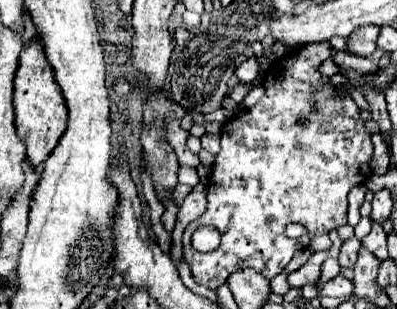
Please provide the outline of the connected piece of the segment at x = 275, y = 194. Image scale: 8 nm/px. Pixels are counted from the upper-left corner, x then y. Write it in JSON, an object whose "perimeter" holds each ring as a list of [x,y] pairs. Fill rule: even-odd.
{"perimeter":[[[325,42],[325,44],[305,44],[305,46],[297,48],[297,50],[293,50],[291,54],[287,54],[287,56],[275,60],[275,62],[271,64],[271,68],[267,70],[265,80],[263,80],[263,86],[265,86],[265,90],[267,90],[265,96],[263,96],[253,108],[235,112],[235,114],[223,124],[223,130],[221,130],[221,152],[215,156],[213,170],[211,170],[211,178],[209,178],[209,188],[207,188],[207,202],[209,202],[209,204],[207,204],[207,212],[205,212],[201,218],[197,218],[195,222],[191,222],[191,224],[185,228],[185,232],[183,232],[183,258],[185,258],[185,262],[189,264],[189,268],[191,268],[193,276],[195,276],[195,280],[197,280],[197,284],[205,284],[207,288],[217,288],[217,286],[221,286],[221,284],[227,280],[227,276],[229,276],[233,270],[237,270],[237,268],[255,268],[259,274],[263,274],[265,278],[271,280],[273,276],[277,276],[277,274],[289,264],[289,260],[291,260],[293,254],[295,254],[295,248],[297,248],[297,250],[303,250],[303,248],[309,246],[309,242],[311,242],[315,236],[327,234],[329,230],[335,230],[335,228],[341,228],[341,226],[347,224],[347,206],[349,206],[347,194],[349,194],[349,190],[351,190],[353,186],[363,184],[363,182],[371,176],[369,162],[371,162],[371,154],[373,154],[373,144],[371,144],[369,132],[365,130],[365,120],[361,118],[361,110],[359,110],[357,104],[353,102],[353,98],[341,100],[341,96],[323,96],[323,98],[317,100],[317,110],[309,112],[309,114],[307,114],[307,120],[305,120],[303,124],[297,124],[297,90],[333,90],[329,78],[321,76],[321,72],[319,72],[319,64],[321,64],[323,60],[329,58],[329,52],[331,52],[331,44],[329,44],[329,42]],[[291,222],[303,224],[303,226],[307,228],[307,232],[305,232],[301,238],[287,238],[287,236],[285,236],[285,226],[291,224]],[[203,224],[213,224],[213,226],[219,228],[219,232],[221,232],[221,246],[219,246],[217,250],[209,252],[209,254],[201,254],[201,252],[197,252],[197,250],[191,246],[191,236],[193,236],[193,232],[195,232],[199,226],[203,226]]]}

